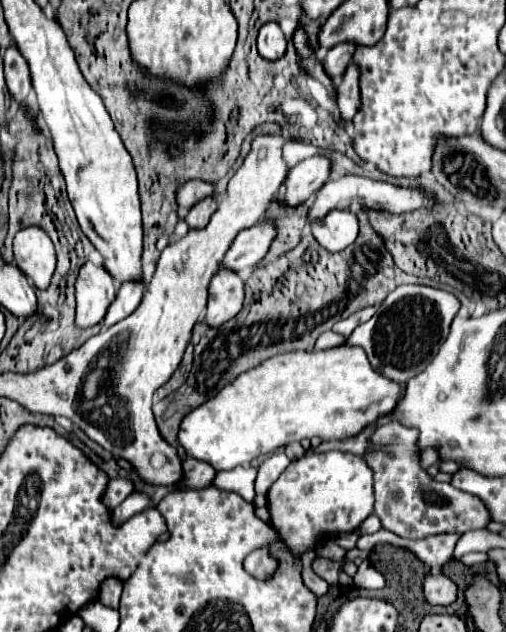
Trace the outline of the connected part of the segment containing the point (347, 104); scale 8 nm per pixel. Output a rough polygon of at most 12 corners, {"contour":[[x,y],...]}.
{"contour":[[357,65],[343,77],[345,91],[337,91],[341,119],[351,121],[359,111]]}

